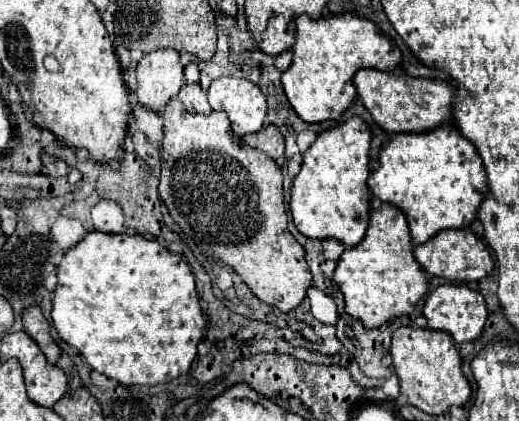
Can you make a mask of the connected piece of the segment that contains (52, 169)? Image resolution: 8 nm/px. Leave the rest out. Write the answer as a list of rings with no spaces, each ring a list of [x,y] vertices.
[[[42,153],[42,175],[46,177],[62,177],[68,175],[68,165],[64,165],[62,159],[54,159],[52,155]]]

